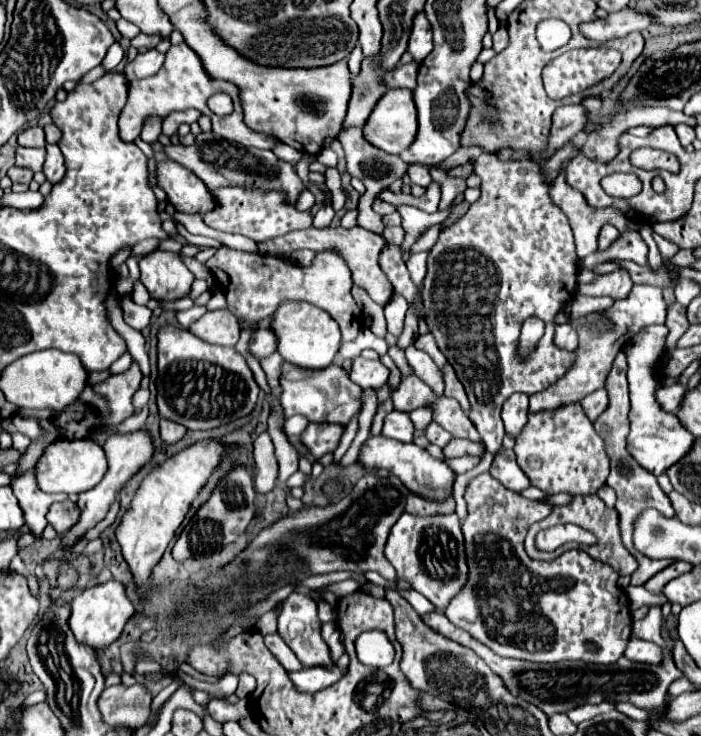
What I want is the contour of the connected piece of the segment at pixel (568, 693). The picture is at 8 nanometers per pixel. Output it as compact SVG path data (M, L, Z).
M651 607L647 617L641 621L633 623L633 633L639 639L647 639L653 643L659 643L663 647L665 653L665 661L659 667L653 665L641 665L635 663L627 657L621 657L617 663L605 667L605 669L597 669L595 665L585 665L583 661L561 661L561 663L529 663L529 661L517 661L517 659L505 659L505 657L497 657L489 647L481 645L477 639L473 639L469 633L465 633L463 629L455 627L445 615L441 613L433 613L423 617L423 621L431 627L437 629L441 635L473 649L507 685L507 689L517 695L517 697L525 697L525 701L533 701L537 707L541 707L549 717L555 713L567 713L573 707L579 707L583 703L601 703L601 701L611 701L611 703L619 703L619 701L629 701L637 707L645 707L645 709L659 709L663 705L663 699L667 695L665 689L669 689L669 685L679 679L683 673L675 667L665 641L661 639L661 607Z

